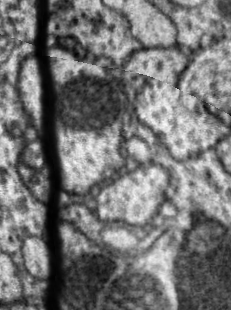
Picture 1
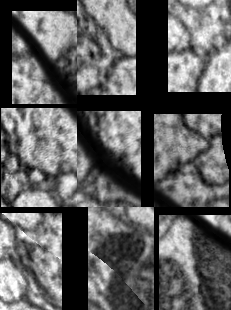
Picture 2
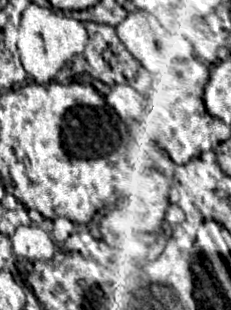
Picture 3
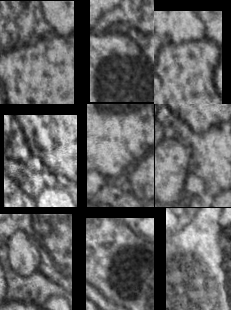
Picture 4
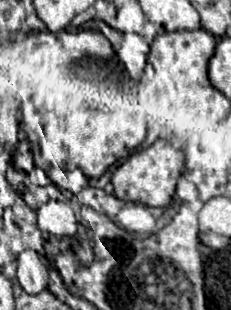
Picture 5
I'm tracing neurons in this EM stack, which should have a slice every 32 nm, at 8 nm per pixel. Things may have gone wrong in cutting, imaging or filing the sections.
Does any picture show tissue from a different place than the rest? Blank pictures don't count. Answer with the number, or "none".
none

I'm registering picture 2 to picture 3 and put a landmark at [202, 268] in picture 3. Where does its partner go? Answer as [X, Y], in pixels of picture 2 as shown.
[207, 246]

